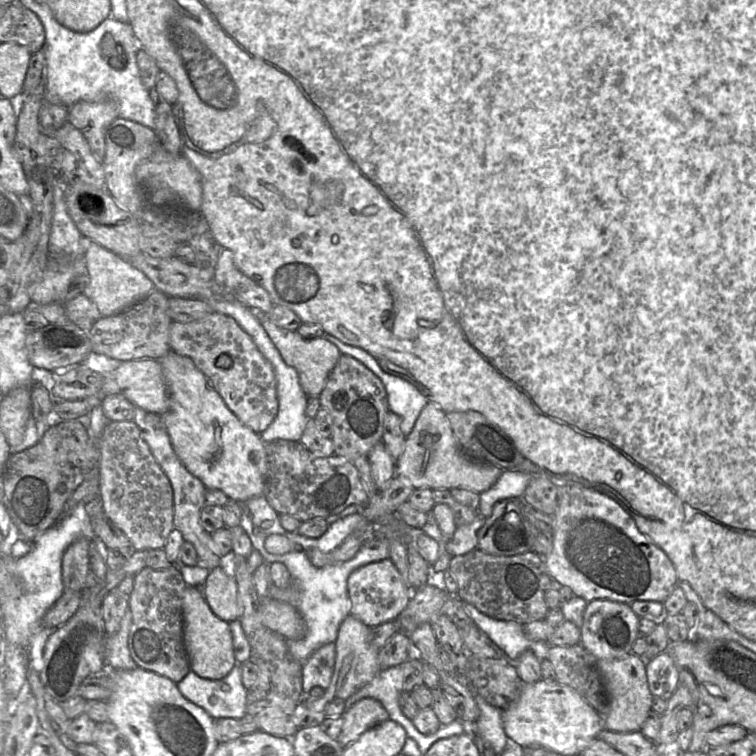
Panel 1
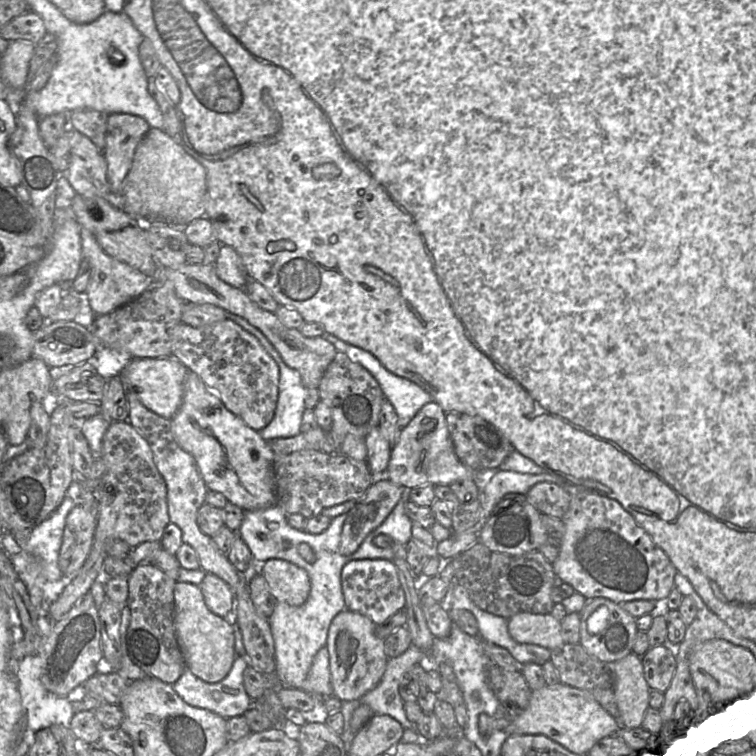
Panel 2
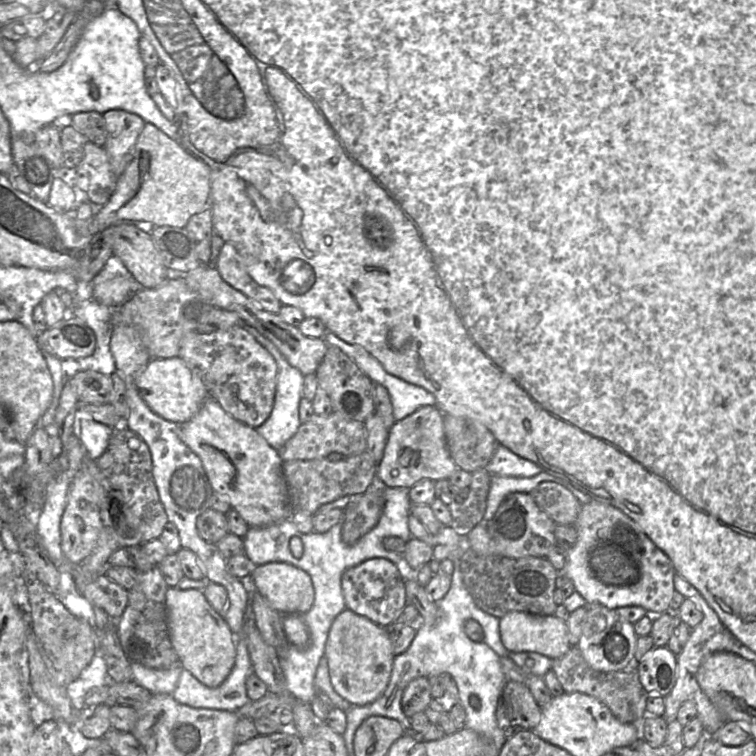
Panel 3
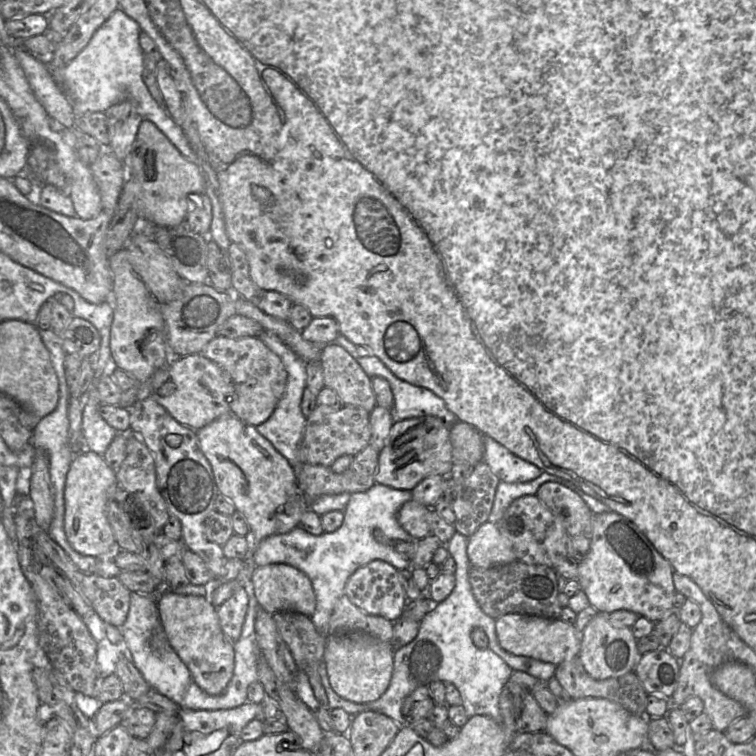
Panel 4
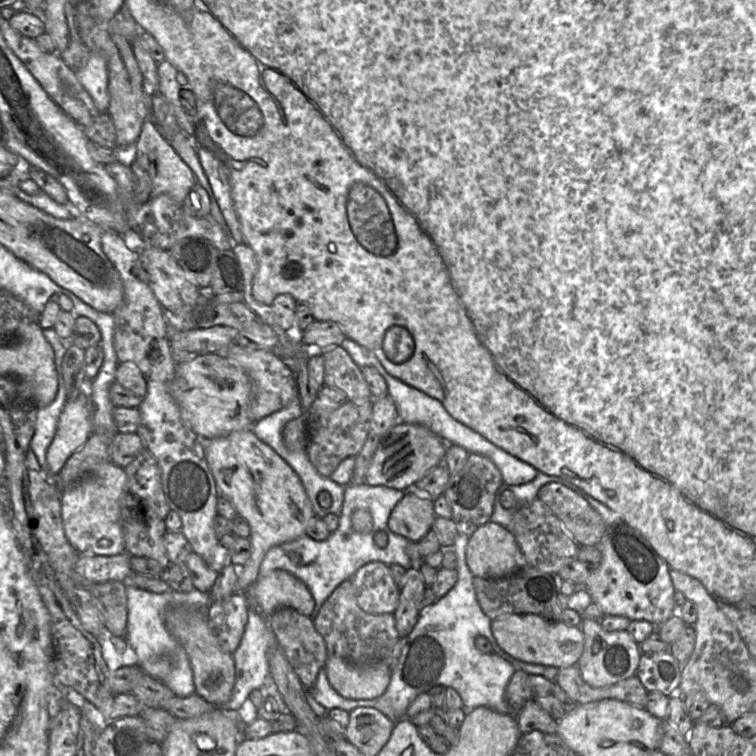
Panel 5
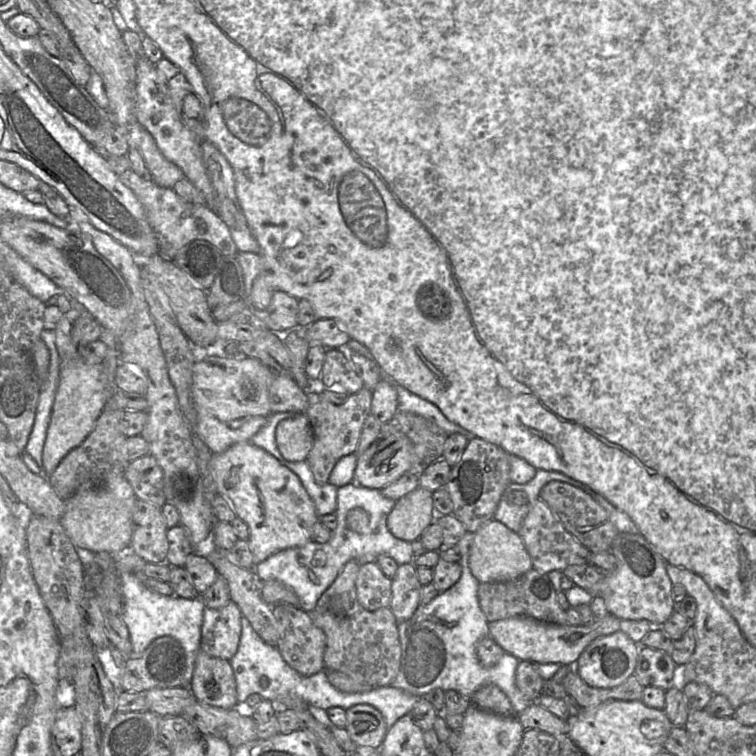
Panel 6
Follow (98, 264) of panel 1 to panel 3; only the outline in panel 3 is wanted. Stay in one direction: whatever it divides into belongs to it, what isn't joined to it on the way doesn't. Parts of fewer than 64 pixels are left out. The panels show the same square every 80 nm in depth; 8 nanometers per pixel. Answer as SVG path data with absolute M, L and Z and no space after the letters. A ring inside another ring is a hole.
M110 259L92 281L92 300L115 309L139 289L131 273L115 259Z

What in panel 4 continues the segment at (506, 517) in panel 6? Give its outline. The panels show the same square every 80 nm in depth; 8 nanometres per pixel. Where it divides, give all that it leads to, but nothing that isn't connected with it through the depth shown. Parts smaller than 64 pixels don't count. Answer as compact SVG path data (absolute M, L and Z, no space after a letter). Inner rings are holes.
M544 471L537 478L528 482L508 483L500 481L496 489L494 503L488 521L497 523L502 518L505 510L515 499L524 495L535 495L539 487L544 482L549 481L560 483L577 491L577 486L572 482Z

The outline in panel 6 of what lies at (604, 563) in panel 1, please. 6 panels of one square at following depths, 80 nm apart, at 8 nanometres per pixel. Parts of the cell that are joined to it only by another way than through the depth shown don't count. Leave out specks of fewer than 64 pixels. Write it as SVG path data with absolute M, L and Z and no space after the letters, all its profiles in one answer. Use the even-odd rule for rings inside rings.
M641 532L618 533L611 552L616 558L616 567L612 572L605 573L599 593L609 614L620 620L647 620L655 628L662 626L677 610L667 562Z

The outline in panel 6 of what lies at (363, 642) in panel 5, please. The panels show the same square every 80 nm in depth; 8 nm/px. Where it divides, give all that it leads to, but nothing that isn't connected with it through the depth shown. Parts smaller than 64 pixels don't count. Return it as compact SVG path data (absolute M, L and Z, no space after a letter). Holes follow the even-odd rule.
M357 560L348 561L310 614L326 635L324 670L343 672L373 688L390 686L398 675L401 663L398 621L390 607L369 611L360 605L356 580L361 564Z

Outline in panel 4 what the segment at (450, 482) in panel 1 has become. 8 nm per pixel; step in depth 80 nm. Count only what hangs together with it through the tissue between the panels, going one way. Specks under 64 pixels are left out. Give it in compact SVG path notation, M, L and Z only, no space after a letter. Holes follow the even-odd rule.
M430 415L395 420L385 445L379 452L375 482L411 491L427 476L448 476L454 464L450 426L441 418Z

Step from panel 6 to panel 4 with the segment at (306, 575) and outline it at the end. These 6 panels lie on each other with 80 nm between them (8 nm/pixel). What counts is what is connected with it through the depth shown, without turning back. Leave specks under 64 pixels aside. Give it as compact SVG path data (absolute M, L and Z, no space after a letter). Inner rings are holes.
M375 483L364 492L350 495L343 510L342 525L336 531L315 536L295 527L289 533L265 538L252 548L250 556L256 566L288 564L308 576L316 597L316 608L310 618L316 629L322 635L327 635L333 609L339 598L345 594L346 583L357 569L375 559L386 561L398 570L413 568L412 562L399 554L394 546L378 543L373 537L373 531L381 529L391 540L414 540L397 520L399 508L411 499L412 493L409 490Z

